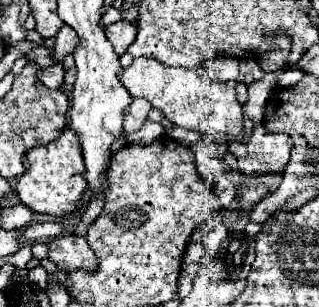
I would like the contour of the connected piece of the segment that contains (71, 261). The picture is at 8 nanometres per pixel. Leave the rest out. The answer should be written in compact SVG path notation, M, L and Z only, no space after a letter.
M78 235L54 237L50 241L48 259L52 259L58 265L58 269L66 273L72 273L76 269L96 271L96 255L92 255L86 237L78 237Z

